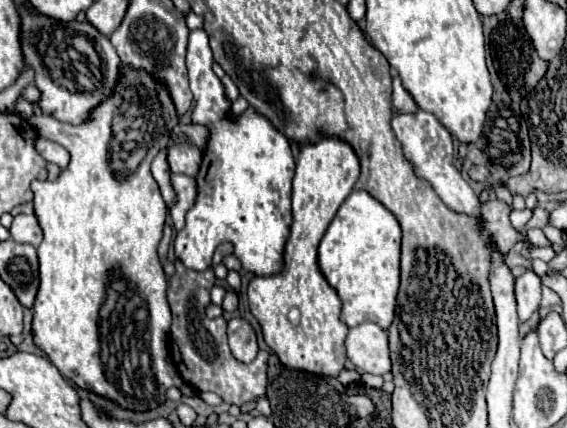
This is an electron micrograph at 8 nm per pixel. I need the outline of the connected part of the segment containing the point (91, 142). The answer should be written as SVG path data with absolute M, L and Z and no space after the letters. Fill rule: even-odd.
M124 65L112 99L100 103L100 107L92 111L92 119L88 119L88 123L68 125L44 113L32 117L32 125L38 129L38 135L60 143L72 155L70 165L56 181L32 181L34 213L44 231L44 239L38 247L40 287L32 317L34 345L46 353L48 361L64 379L132 411L156 409L166 401L166 391L172 385L176 387L184 383L170 357L168 331L172 313L166 299L168 279L158 257L166 203L150 175L152 159L168 145L170 133L178 121L180 119L172 107L172 99L168 99L168 91L164 91L164 87L160 87L160 83L150 75L144 75L144 71L136 75L136 71L128 71ZM102 305L106 305L106 331L100 319ZM102 337L106 339L106 371L102 361Z

